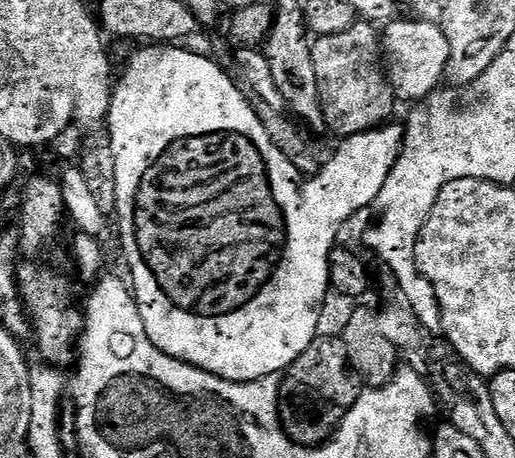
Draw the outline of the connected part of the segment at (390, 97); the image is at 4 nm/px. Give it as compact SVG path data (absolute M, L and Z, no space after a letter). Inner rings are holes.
M354 22L348 29L343 30L340 33L335 33L332 36L320 36L311 44L311 66L315 72L315 82L318 88L319 94L319 110L321 113L322 123L327 123L327 128L332 132L336 138L346 138L348 136L359 135L362 132L367 132L371 129L377 129L380 126L386 125L387 120L391 116L391 111L394 110L395 104L397 105L397 97L394 92L391 91L390 83L385 75L384 65L381 63L381 36L377 31L375 32L376 25L371 22Z

